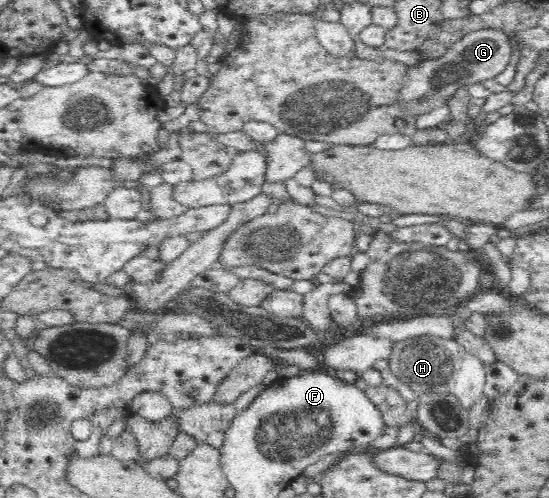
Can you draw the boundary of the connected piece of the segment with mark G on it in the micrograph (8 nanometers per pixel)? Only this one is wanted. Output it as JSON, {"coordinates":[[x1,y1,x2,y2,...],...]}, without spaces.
{"coordinates":[[481,28,465,34,440,57,426,59,409,67,404,78,404,88,400,90,400,97,404,97,404,105,408,105,408,114,414,113,419,116,447,105,447,98,453,95,461,84,469,86,494,79,508,66,514,48,512,34,500,28]]}

